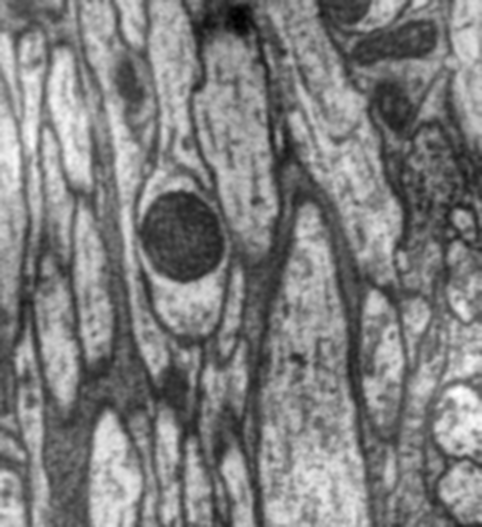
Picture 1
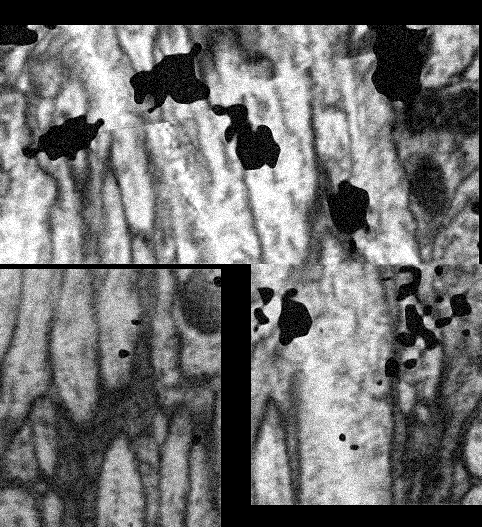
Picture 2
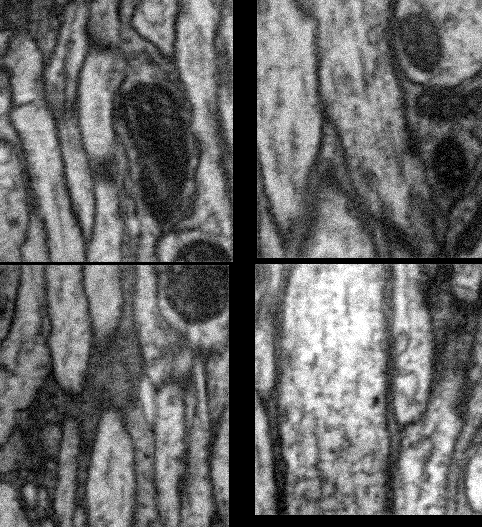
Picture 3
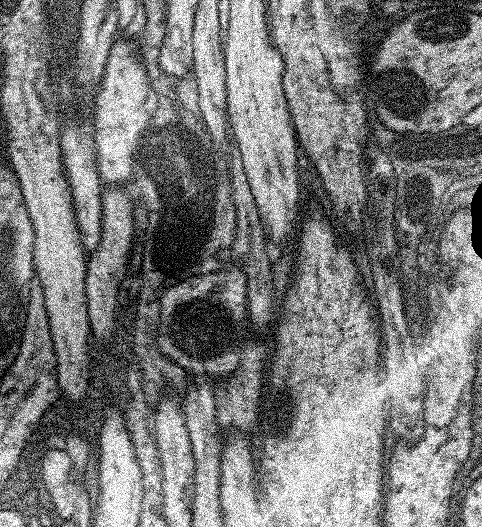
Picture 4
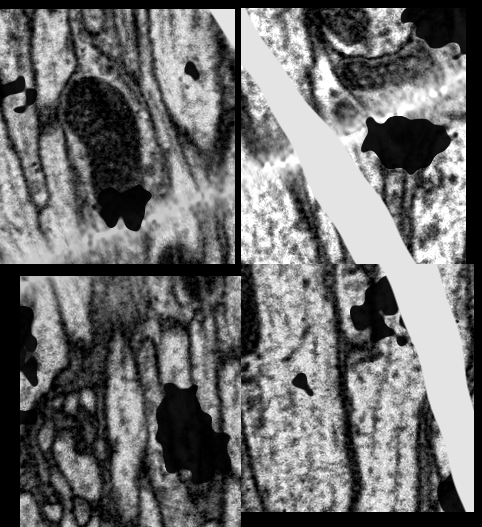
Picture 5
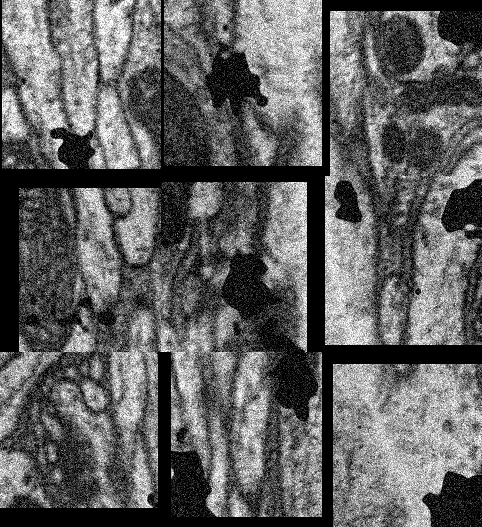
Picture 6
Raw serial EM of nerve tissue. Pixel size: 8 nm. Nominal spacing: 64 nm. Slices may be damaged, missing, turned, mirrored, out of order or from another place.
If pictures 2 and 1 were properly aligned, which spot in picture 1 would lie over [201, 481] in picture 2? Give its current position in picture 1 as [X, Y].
[194, 424]

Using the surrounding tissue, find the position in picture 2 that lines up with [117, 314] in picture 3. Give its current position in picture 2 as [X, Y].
[131, 329]

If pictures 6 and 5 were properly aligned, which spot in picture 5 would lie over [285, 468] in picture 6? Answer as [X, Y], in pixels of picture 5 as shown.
[248, 418]

